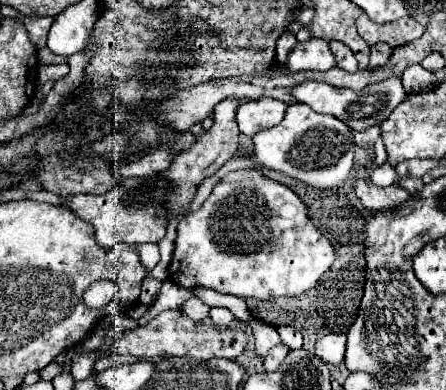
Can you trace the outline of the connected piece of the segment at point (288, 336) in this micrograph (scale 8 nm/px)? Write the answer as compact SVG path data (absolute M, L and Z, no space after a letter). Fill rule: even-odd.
M279 326L277 332L281 334L283 342L293 350L293 348L301 348L303 346L303 338L301 338L301 332L291 328L291 326Z

